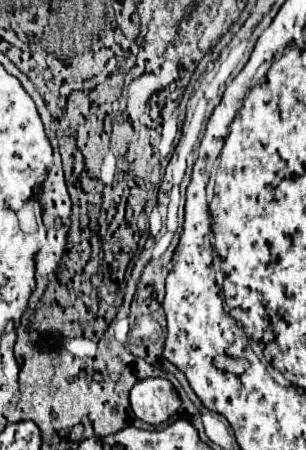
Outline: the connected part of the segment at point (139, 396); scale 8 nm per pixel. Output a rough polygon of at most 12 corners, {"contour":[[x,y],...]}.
{"contour":[[167,378],[137,382],[129,402],[153,426],[167,422],[181,398]]}

